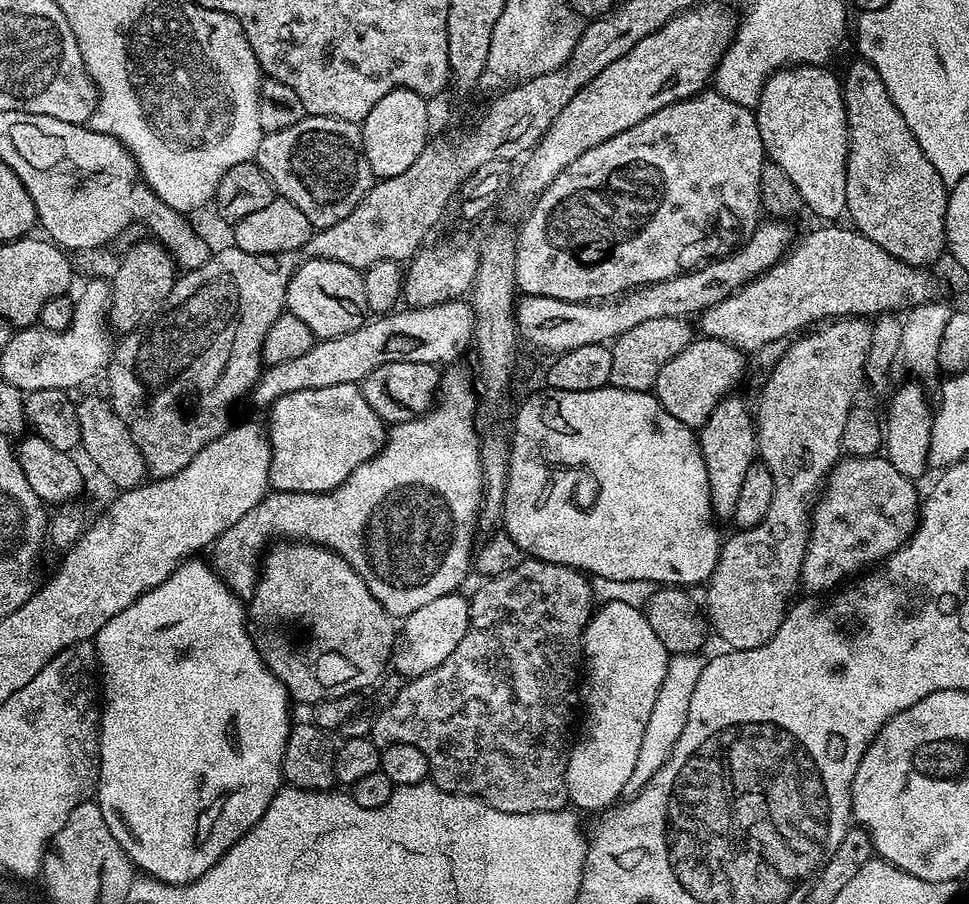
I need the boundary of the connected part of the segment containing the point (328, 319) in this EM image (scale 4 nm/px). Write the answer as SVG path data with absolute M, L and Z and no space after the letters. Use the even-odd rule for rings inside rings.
M305 259L290 278L286 308L310 326L316 340L350 334L358 330L369 315L364 277L357 269L342 262Z

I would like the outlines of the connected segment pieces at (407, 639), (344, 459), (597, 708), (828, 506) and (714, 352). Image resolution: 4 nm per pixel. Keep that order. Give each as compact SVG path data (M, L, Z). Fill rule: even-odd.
M454 591L442 598L434 598L434 602L414 610L414 614L403 617L390 664L393 669L396 667L404 678L426 674L442 666L442 662L446 662L446 658L454 654L454 646L462 642L470 622L469 601L465 597L463 600L460 595L459 591Z
M343 384L342 386L322 386L316 390L298 390L294 394L286 394L278 398L270 406L272 412L272 421L266 424L266 435L268 446L272 450L272 461L268 471L269 485L277 492L334 492L339 484L350 475L358 466L362 466L371 460L377 452L384 446L386 439L386 424L381 420L374 410L370 410L370 402L360 392L360 384Z
M610 602L600 604L593 611L591 620L584 627L582 645L586 680L588 676L588 689L585 687L582 692L582 712L588 717L584 720L584 737L571 745L566 766L568 802L573 809L612 806L625 795L624 787L627 789L631 785L634 762L638 762L638 750L642 747L642 734L646 730L650 710L654 710L662 678L666 678L669 655L641 609L626 606L626 602Z
M845 455L837 460L827 476L822 495L810 512L808 545L800 566L799 587L805 588L808 594L831 593L839 585L836 583L851 572L867 569L898 551L915 532L918 523L916 487L913 481L898 474L883 455Z
M693 339L686 350L682 350L682 354L670 358L670 362L662 366L654 389L656 401L667 412L674 414L678 422L682 422L687 428L699 430L708 421L712 411L720 405L720 401L743 378L744 359L745 353L725 340Z

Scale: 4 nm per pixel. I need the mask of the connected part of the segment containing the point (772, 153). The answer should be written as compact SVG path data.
M798 64L795 66L781 66L773 72L762 86L760 100L756 103L755 113L758 122L758 134L762 134L762 146L764 147L767 159L777 164L789 176L790 182L798 190L800 199L805 209L809 208L816 216L821 216L821 221L836 222L839 216L843 217L846 212L846 166L848 165L848 119L846 118L846 106L844 105L844 89L839 75L827 72L827 67L819 64Z

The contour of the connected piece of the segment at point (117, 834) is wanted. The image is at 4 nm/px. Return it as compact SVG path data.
M189 558L177 564L175 570L172 571L161 584L154 586L148 592L143 592L135 602L130 606L126 606L126 610L122 610L114 618L110 618L106 622L106 626L102 626L102 630L98 630L98 634L94 637L94 651L98 665L98 680L102 685L102 711L98 725L98 803L101 808L102 816L106 820L106 825L109 827L110 834L123 846L125 853L132 860L133 865L135 865L139 871L140 868L144 871L141 873L158 880L163 880L166 884L188 884L191 880L197 880L199 876L206 874L206 870L210 870L216 865L217 862L259 822L259 819L262 818L262 814L266 814L270 802L276 797L277 792L279 792L282 787L284 751L286 750L288 729L290 727L290 719L288 720L290 697L284 688L284 683L268 669L268 665L260 659L260 653L257 652L255 646L252 645L250 632L246 627L246 608L243 603L240 605L241 597L233 592L232 589L228 587L227 583L216 575L211 563L204 561L203 564L202 561L196 559L200 558Z

